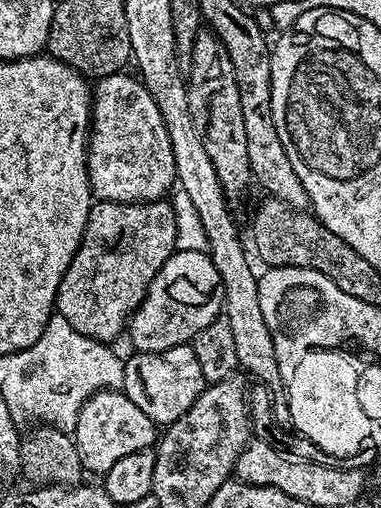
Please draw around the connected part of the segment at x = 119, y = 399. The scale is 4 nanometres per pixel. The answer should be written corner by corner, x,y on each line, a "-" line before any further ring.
99,390
83,404
77,426
71,435
78,446
83,470
103,476
111,464
115,464
115,460
131,456
131,452
150,449
158,441
159,427
151,420
151,416
147,416
147,412
131,404
121,390

